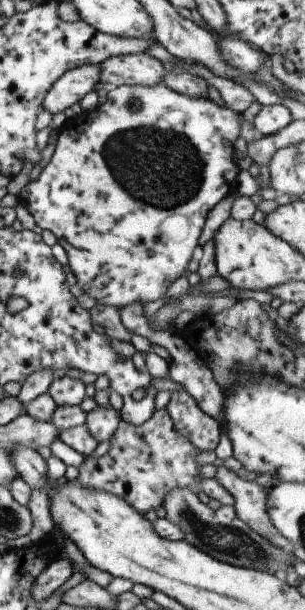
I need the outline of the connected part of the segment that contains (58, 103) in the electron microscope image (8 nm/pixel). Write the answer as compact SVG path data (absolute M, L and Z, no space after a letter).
M81 65L65 71L45 95L42 107L51 115L65 111L71 105L80 103L81 99L97 91L101 84L101 69L98 65Z

